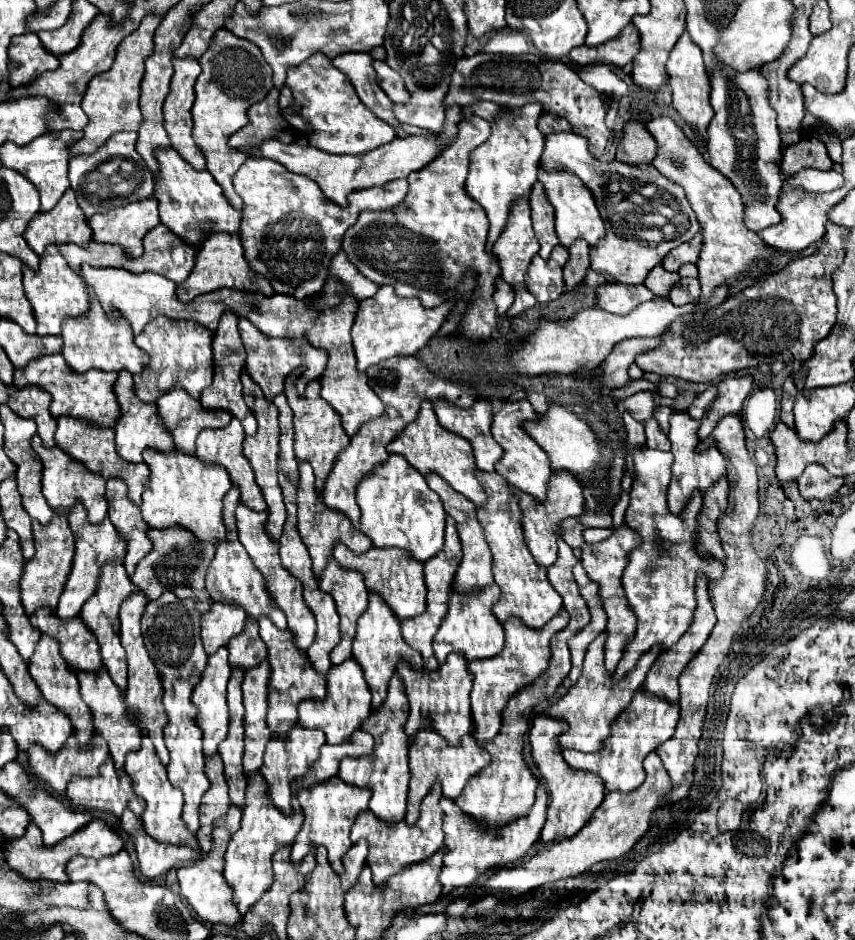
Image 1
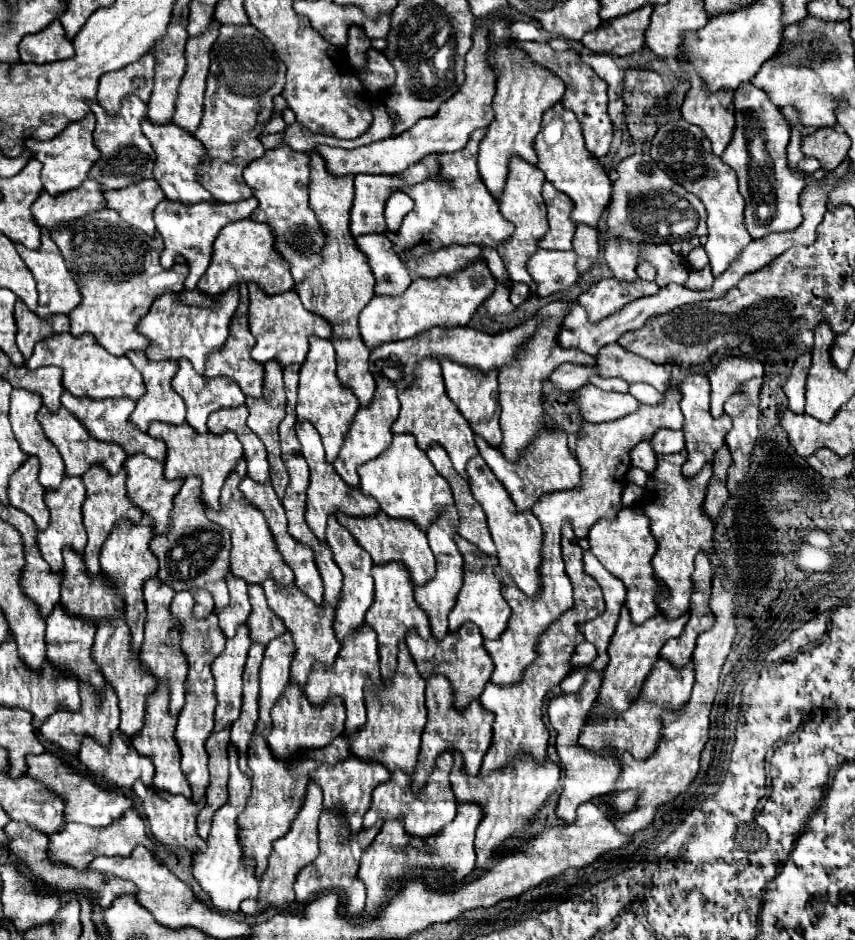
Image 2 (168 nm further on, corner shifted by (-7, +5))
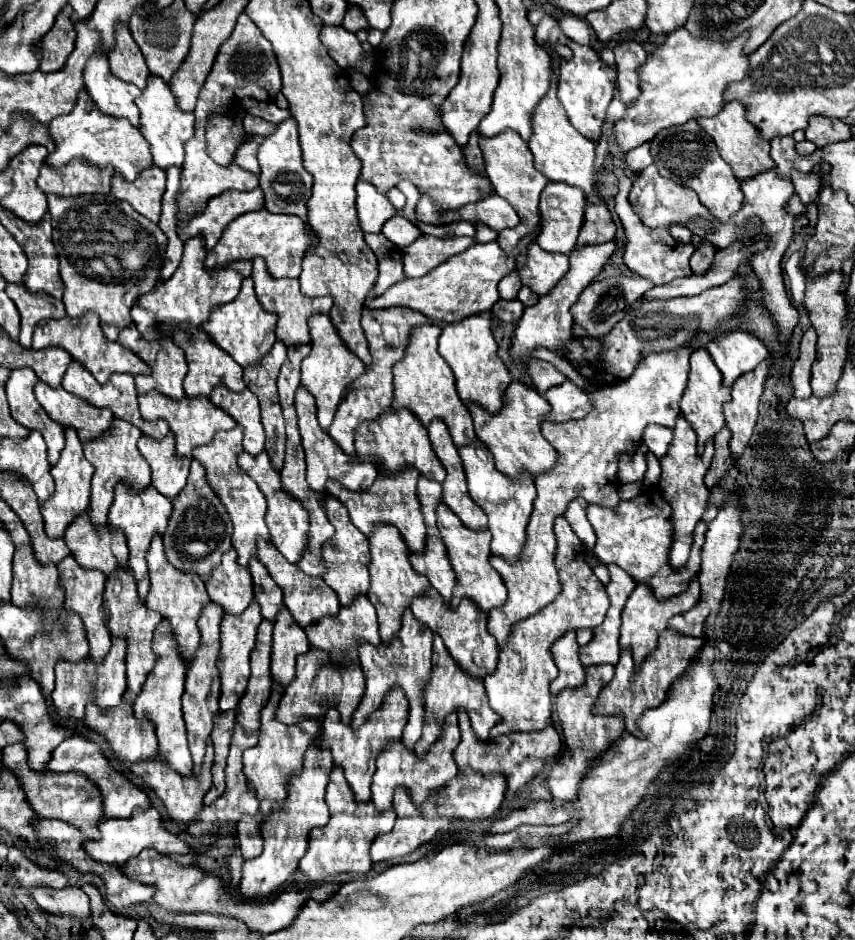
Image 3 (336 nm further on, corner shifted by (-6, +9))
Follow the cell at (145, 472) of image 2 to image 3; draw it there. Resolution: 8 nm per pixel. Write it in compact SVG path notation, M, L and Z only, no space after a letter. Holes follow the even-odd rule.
M168 432L164 440L152 440L142 434L138 450L152 468L152 486L166 498L176 498L186 486L190 460L180 460L176 456L176 440L172 440L172 432Z

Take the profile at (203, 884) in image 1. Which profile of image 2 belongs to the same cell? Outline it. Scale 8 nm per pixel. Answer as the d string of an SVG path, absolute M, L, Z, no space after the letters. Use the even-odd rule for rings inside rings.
M229 748L229 800L225 806L221 806L213 816L213 828L207 840L207 850L197 852L193 856L191 874L201 884L201 888L209 894L209 900L213 908L219 912L239 912L239 906L247 898L255 898L259 892L257 880L253 880L253 864L243 862L241 846L237 842L237 816L245 810L249 792L251 792L251 780L237 768L237 754L233 748Z

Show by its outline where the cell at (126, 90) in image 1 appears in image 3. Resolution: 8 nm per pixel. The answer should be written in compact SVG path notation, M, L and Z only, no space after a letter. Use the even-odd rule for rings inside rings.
M124 24L124 28L116 28L116 48L108 52L108 60L116 78L134 82L138 88L146 86L146 78L150 76L150 72L138 44L130 36L128 24Z

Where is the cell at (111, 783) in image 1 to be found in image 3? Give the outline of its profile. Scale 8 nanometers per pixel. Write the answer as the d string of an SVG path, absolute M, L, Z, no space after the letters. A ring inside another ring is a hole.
M124 700L116 708L96 708L96 704L88 704L84 720L90 728L100 732L110 742L126 766L156 754L156 732L152 732L152 724L148 724L148 720L136 720L132 704L124 704Z

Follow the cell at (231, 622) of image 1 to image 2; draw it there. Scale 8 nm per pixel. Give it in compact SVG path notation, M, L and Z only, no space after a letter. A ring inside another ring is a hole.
M229 574L227 586L229 586L231 602L229 602L229 606L225 606L223 610L217 612L217 618L219 618L219 628L223 630L223 634L227 638L233 638L237 626L245 624L247 616L251 614L251 604L249 604L245 580L235 578L233 574Z

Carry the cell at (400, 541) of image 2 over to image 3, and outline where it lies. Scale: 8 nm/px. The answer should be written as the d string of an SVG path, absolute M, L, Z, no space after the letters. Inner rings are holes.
M404 468L400 476L378 476L376 484L368 488L368 492L348 492L348 488L340 488L340 484L328 484L326 492L330 496L336 496L350 512L352 524L366 536L370 536L370 530L374 524L394 524L402 538L406 540L410 552L422 552L426 542L426 526L420 512L420 502L416 498L416 480L420 472L412 472L412 468Z

